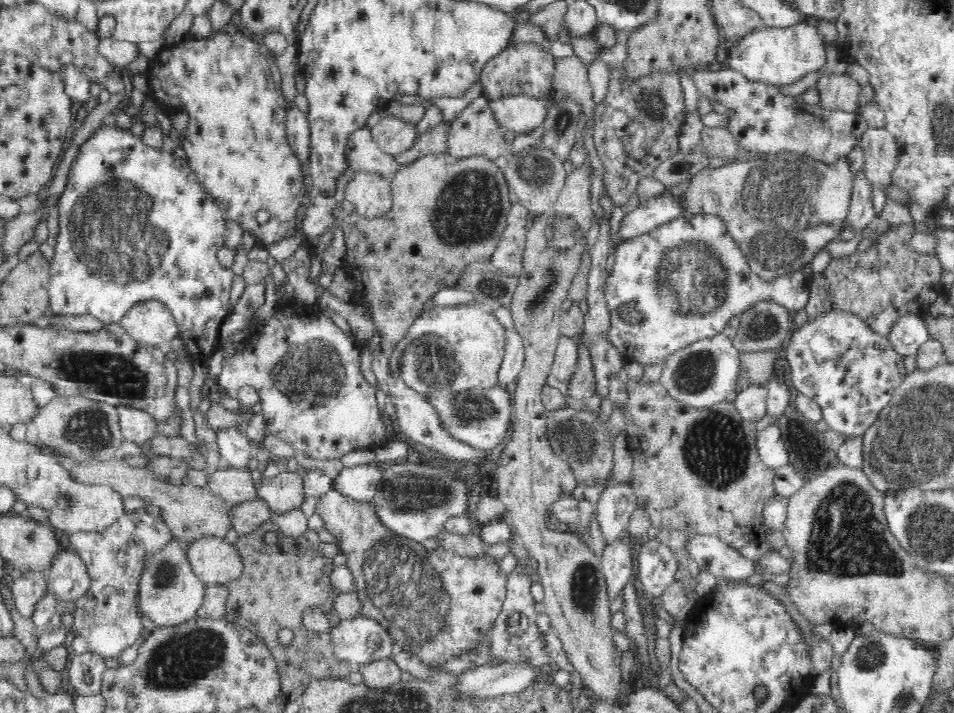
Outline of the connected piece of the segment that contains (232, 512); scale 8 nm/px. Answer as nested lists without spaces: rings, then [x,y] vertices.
[[[260,499],[245,501],[229,506],[228,517],[238,535],[246,535],[254,532],[264,522],[273,520],[266,503]]]

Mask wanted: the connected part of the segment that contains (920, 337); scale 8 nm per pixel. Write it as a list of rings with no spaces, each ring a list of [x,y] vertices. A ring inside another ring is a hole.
[[[906,315],[892,327],[889,341],[893,349],[905,358],[914,356],[920,345],[929,339],[923,317],[918,315]]]

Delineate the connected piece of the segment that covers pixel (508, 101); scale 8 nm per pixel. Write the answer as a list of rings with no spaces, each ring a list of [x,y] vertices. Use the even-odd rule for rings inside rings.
[[[527,94],[491,99],[490,107],[498,123],[514,132],[530,132],[545,122],[551,95],[536,98]]]

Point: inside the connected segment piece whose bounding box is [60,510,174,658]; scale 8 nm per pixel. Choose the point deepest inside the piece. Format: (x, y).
(108, 616)

